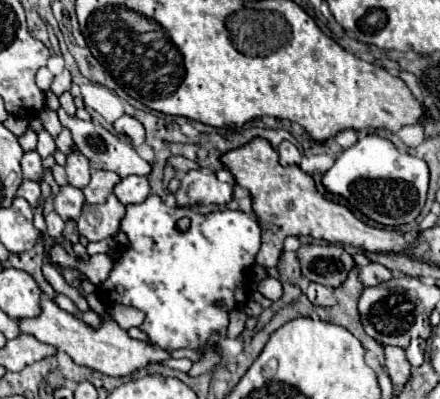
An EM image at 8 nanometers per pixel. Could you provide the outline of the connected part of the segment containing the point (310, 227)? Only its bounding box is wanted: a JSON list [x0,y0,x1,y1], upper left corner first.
[220,137,412,267]

